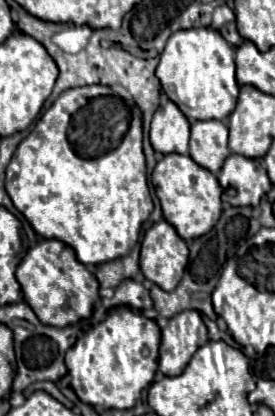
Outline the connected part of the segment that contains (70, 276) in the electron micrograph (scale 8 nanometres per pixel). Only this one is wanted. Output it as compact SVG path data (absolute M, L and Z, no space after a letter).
M42 239L32 247L18 265L16 279L22 287L24 301L34 309L38 319L54 327L68 327L90 317L98 299L96 277L76 259L74 249L60 239Z

